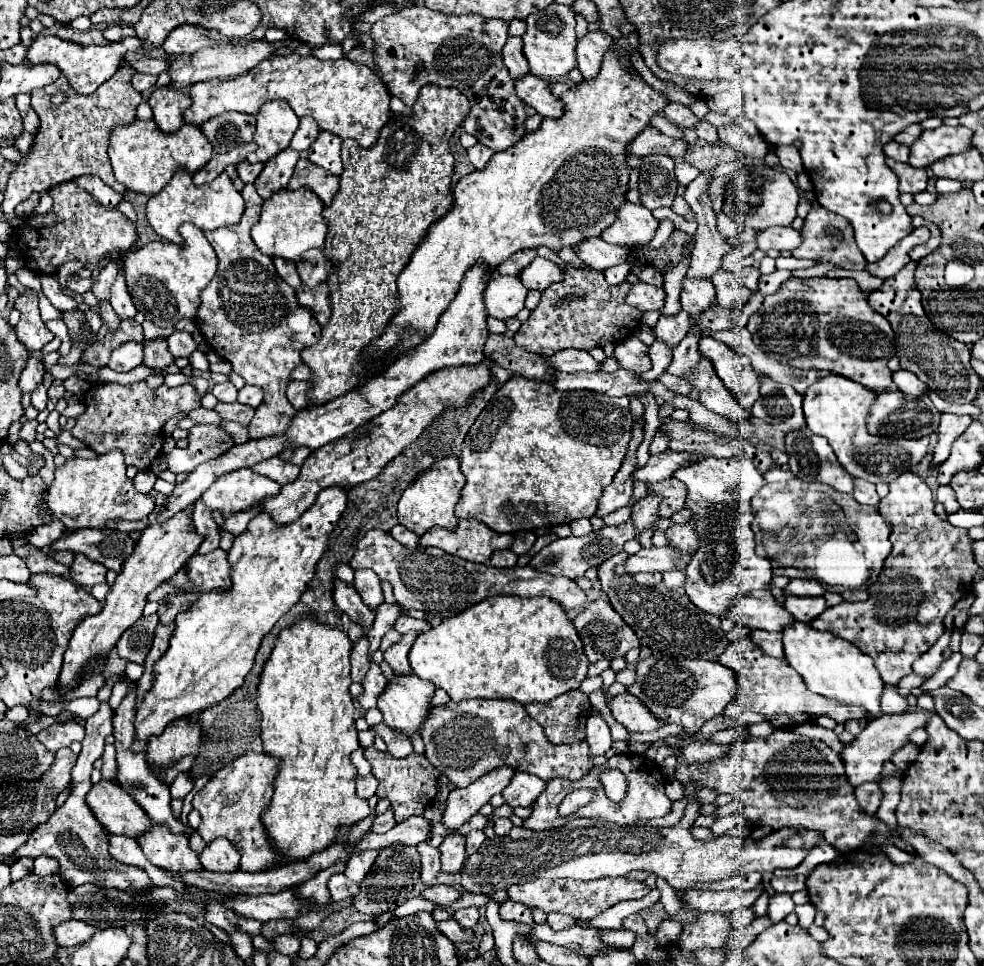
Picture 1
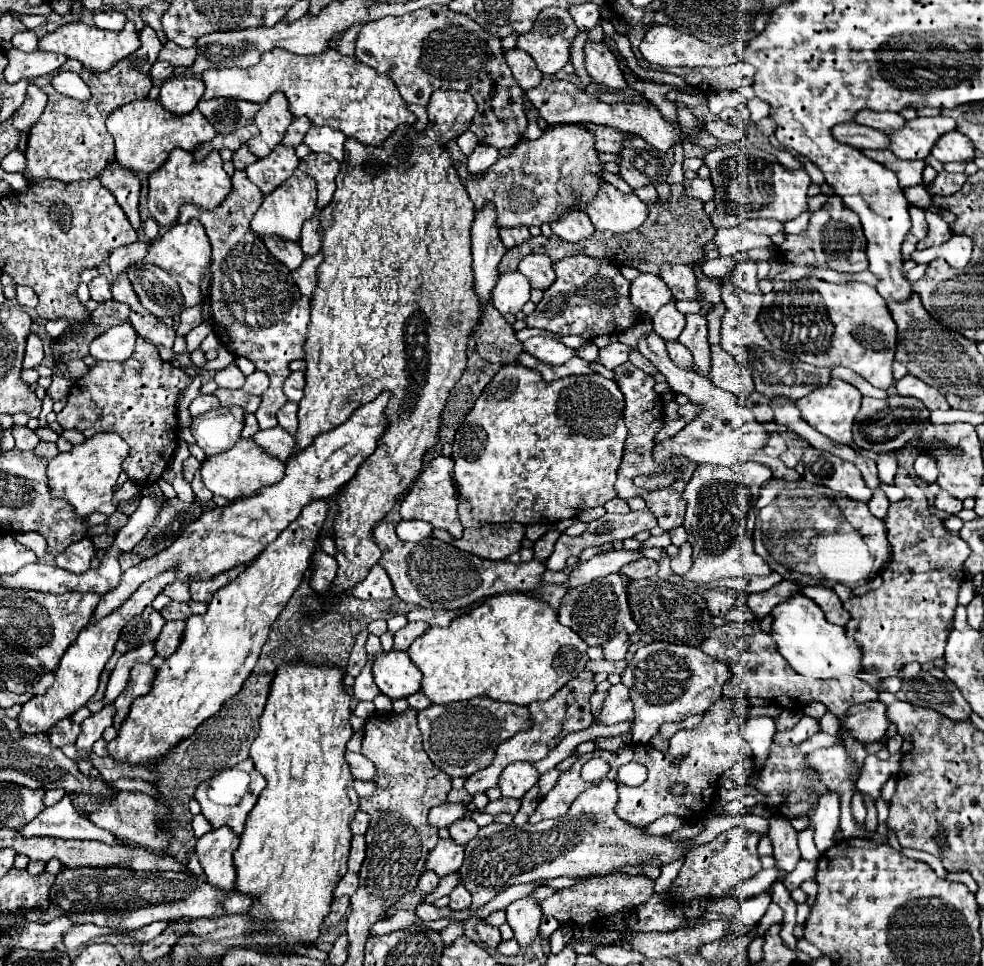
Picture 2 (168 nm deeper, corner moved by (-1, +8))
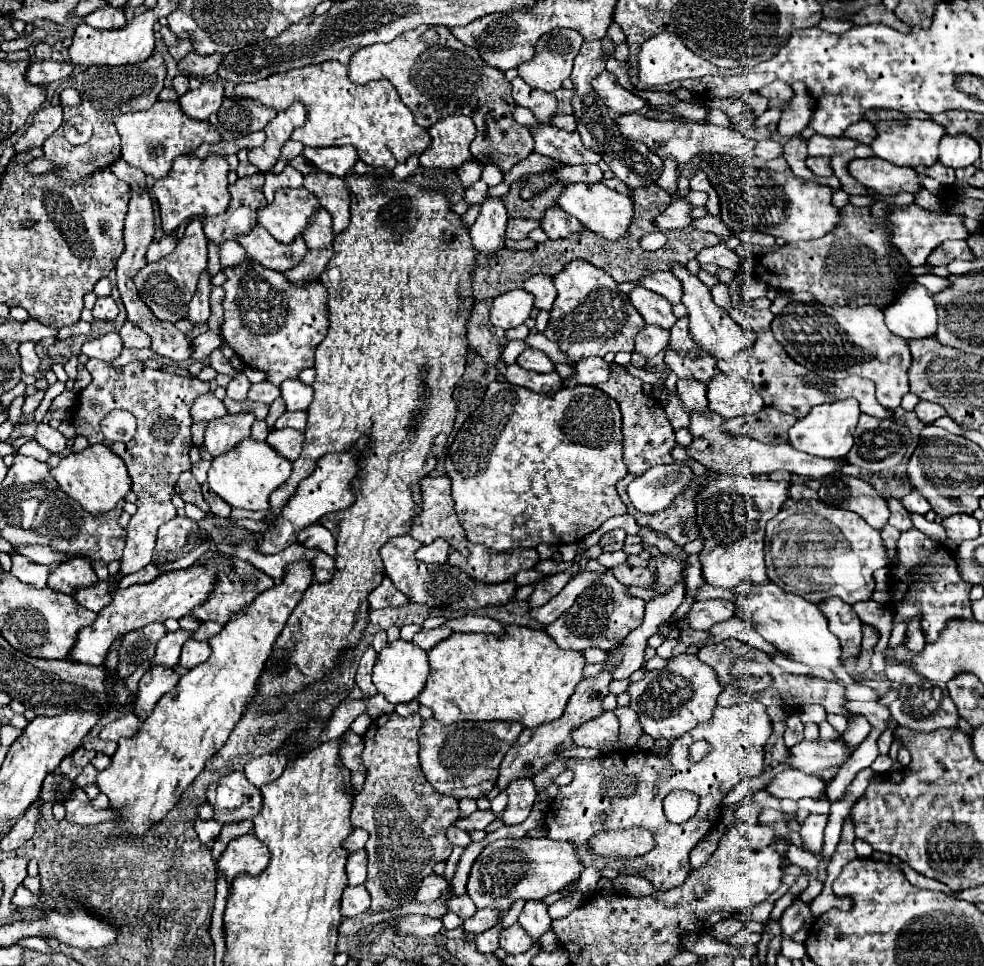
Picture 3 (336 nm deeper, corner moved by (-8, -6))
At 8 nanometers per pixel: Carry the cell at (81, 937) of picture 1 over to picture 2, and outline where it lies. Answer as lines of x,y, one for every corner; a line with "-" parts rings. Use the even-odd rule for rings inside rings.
54,918
48,924
26,924
24,930
4,930
4,944
12,944
14,948
28,948
28,950
54,950
62,944
64,932
74,928
76,922
70,918

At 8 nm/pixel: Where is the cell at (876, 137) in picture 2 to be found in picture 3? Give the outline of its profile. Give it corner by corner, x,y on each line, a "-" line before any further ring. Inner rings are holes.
813,134
807,140
807,150
809,156
833,156
837,152
845,152
845,150
853,150
855,146
859,146
855,140
843,140
841,138
827,138
827,136
817,136

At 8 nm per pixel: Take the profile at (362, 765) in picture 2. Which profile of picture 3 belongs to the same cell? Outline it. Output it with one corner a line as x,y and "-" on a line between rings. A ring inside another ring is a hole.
347,732
343,736
343,742
339,746
339,758
341,764
349,770
365,770
363,760
361,760
361,752
363,752
363,738
355,732

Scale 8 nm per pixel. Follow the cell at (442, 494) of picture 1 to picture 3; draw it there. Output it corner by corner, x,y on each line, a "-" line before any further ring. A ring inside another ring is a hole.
425,476
421,480
421,514
415,516
409,534
415,540
419,540
421,544
431,544
433,540
441,538
441,540
449,542
449,546
453,550
457,550
459,554
465,556
469,542
465,540
465,532
463,532
461,524
457,524
457,514
453,512
453,498
451,498
451,480
447,476
439,476
439,478

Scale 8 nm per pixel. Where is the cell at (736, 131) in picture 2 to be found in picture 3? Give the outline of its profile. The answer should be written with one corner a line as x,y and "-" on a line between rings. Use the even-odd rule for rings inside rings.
757,140
757,158
761,160
775,160
783,156
783,146
775,140

